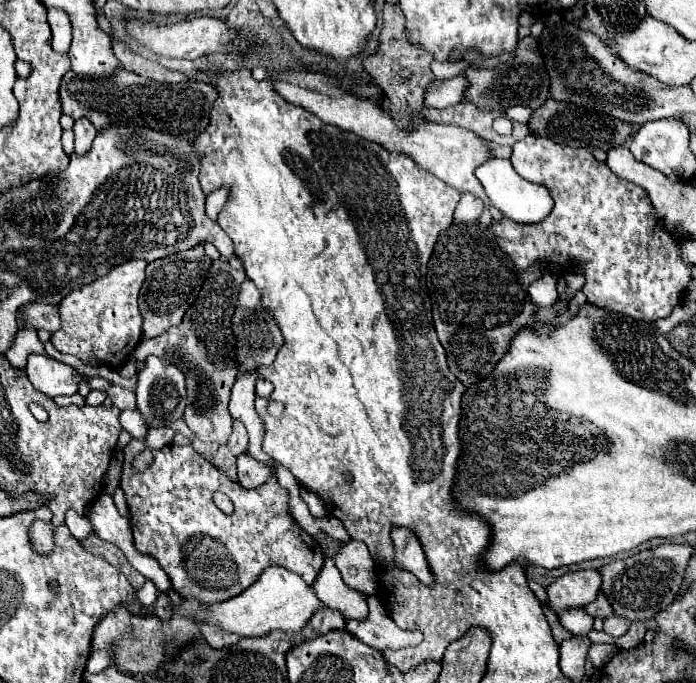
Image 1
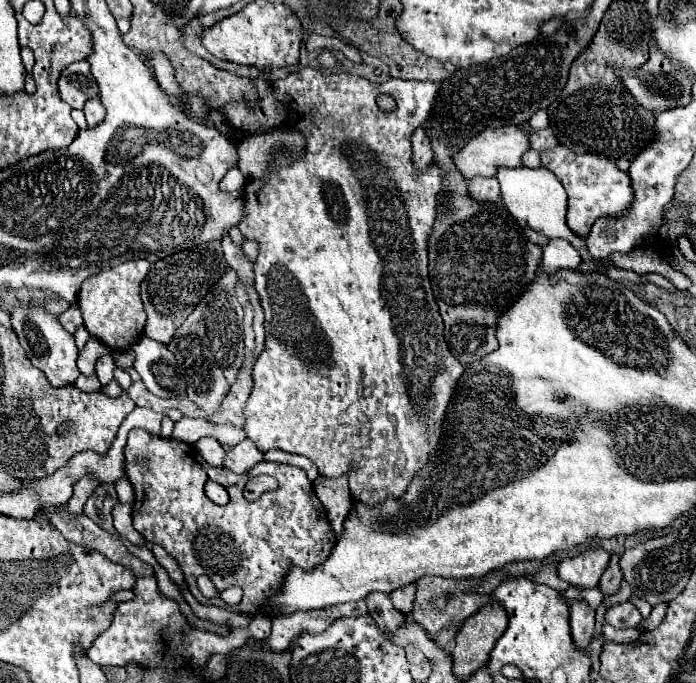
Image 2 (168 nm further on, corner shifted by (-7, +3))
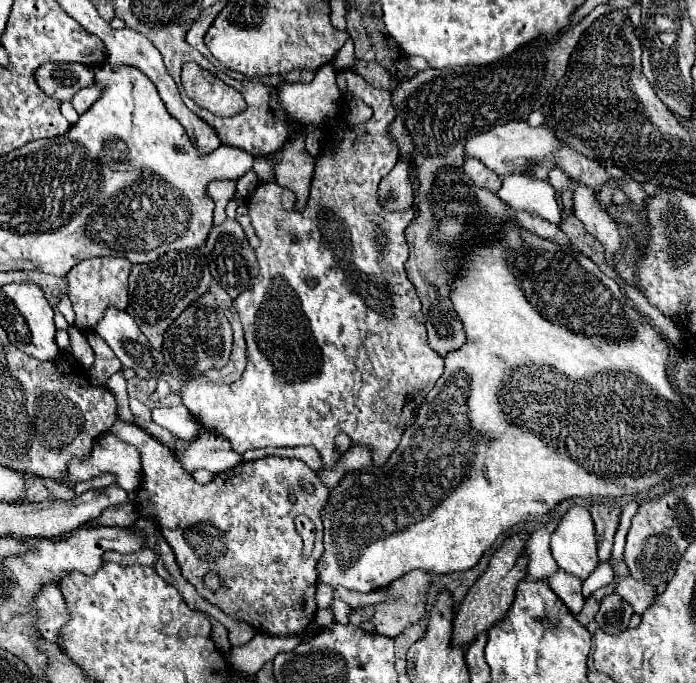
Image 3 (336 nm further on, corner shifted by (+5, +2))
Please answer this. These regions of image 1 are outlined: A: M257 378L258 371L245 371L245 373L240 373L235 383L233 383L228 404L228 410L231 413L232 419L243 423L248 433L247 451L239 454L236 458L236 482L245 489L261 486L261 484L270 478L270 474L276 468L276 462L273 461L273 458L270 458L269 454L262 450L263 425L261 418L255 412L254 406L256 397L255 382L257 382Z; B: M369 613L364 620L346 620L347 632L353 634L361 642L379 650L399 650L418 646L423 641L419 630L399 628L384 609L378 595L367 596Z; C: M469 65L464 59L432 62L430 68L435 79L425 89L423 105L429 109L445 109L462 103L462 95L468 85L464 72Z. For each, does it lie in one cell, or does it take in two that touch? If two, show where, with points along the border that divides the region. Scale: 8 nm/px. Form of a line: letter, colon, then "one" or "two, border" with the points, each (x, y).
A: two, border (246, 452), (258, 461), (268, 465), (272, 470)
B: one
C: two, border (463, 73), (444, 79), (435, 79)

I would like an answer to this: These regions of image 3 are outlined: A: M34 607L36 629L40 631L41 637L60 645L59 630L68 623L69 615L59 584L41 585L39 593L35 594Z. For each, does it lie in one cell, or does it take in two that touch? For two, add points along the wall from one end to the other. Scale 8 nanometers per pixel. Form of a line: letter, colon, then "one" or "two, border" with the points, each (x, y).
A: one

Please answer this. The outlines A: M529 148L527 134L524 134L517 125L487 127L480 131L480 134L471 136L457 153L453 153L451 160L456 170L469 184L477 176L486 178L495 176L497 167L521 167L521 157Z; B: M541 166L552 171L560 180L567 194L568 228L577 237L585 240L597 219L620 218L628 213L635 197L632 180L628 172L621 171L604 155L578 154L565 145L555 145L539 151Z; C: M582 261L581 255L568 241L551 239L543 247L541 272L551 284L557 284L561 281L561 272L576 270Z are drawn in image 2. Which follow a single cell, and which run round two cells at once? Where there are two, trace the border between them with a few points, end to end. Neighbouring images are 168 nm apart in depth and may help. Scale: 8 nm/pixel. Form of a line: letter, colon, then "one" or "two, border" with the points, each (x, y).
A: one
B: one
C: one

